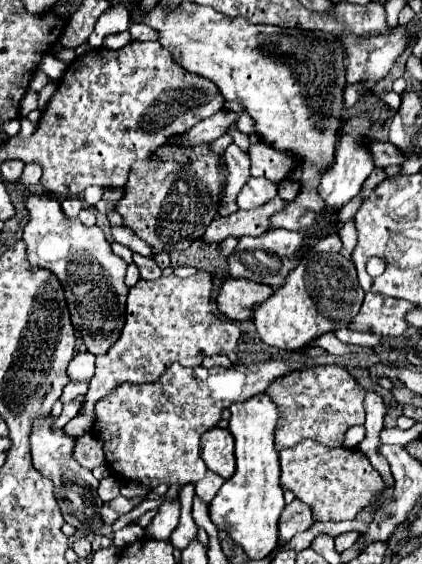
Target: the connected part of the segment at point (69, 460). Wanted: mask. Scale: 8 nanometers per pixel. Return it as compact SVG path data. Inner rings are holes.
M53 415L45 417L43 421L35 421L35 429L31 429L31 457L33 457L33 467L47 479L53 481L53 493L59 501L61 513L65 523L73 525L75 529L81 531L99 531L103 527L103 521L99 517L99 511L103 507L103 501L97 495L97 485L99 481L91 475L89 469L83 469L77 465L77 461L71 457L73 447L75 447L75 437L67 437L63 429L55 433L51 429Z

